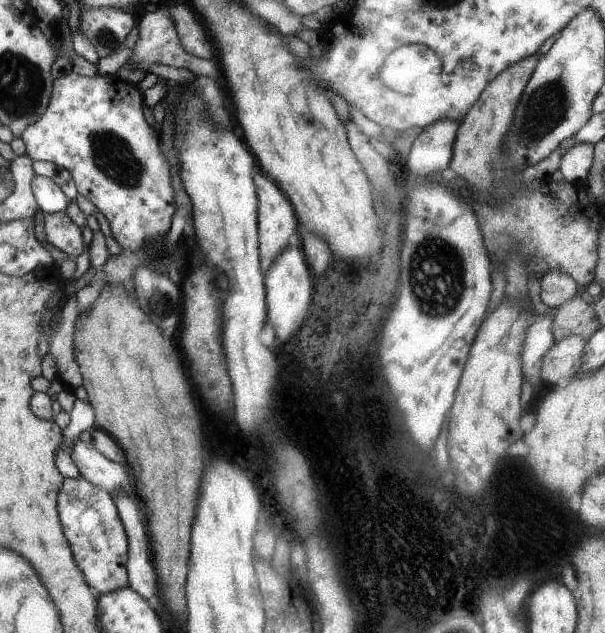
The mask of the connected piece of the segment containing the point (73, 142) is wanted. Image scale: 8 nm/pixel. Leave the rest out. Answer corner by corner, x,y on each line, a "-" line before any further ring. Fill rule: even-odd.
72,72
63,78
54,79
52,82
52,91
50,92
49,102
46,104
46,109
42,112
42,116
32,122
30,126
26,126
22,132
20,132
20,139
24,143
26,149
25,154
34,161
46,161
60,166
65,169
70,177
74,181
78,194
81,194
93,204
98,211
102,213
102,216
107,220
108,226
111,230
113,239
119,244
120,248
124,251
135,251
138,249
146,239
155,237
156,235
164,235
171,225
172,212
174,212
176,204
174,204
174,198
172,198
172,187
170,186
170,174
169,164
166,158
160,152
158,147
159,140
158,134
154,134
154,128
144,120
144,112
140,105
142,104
142,94
138,90
136,84
119,79
115,74
113,75
101,75
99,73
93,74
89,77
78,76
76,72

